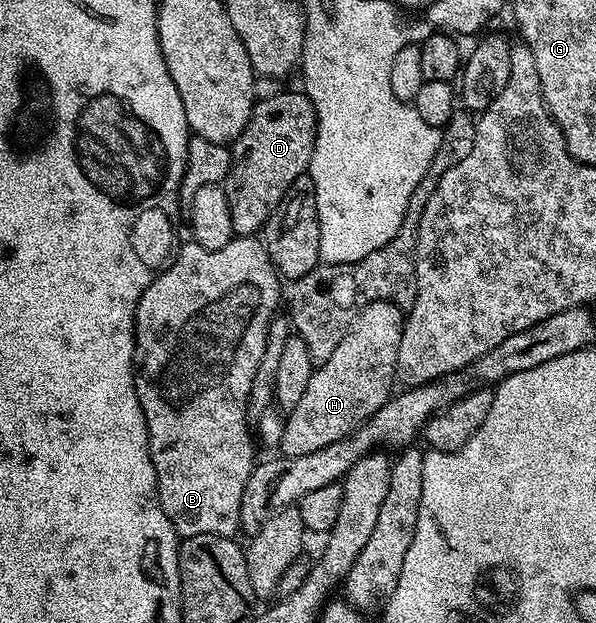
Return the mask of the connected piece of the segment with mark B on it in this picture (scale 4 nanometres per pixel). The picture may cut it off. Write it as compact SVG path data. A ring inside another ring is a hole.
M251 235L234 237L229 244L214 251L208 251L203 245L194 241L183 243L176 248L169 266L165 268L162 275L157 276L156 281L145 290L143 297L137 302L137 312L133 322L133 338L135 340L133 344L133 384L135 393L139 397L139 405L143 409L143 417L147 421L149 452L151 461L155 465L155 477L157 478L157 496L163 505L163 513L167 513L178 536L215 533L233 537L238 534L241 526L239 509L243 501L243 489L247 489L247 477L251 477L255 466L255 458L253 459L255 439L251 434L251 420L245 413L245 406L249 404L251 381L255 377L255 369L259 369L259 361L263 361L263 353L269 340L269 322L278 314L277 302L280 299L282 302L283 299L283 283L260 238Z

